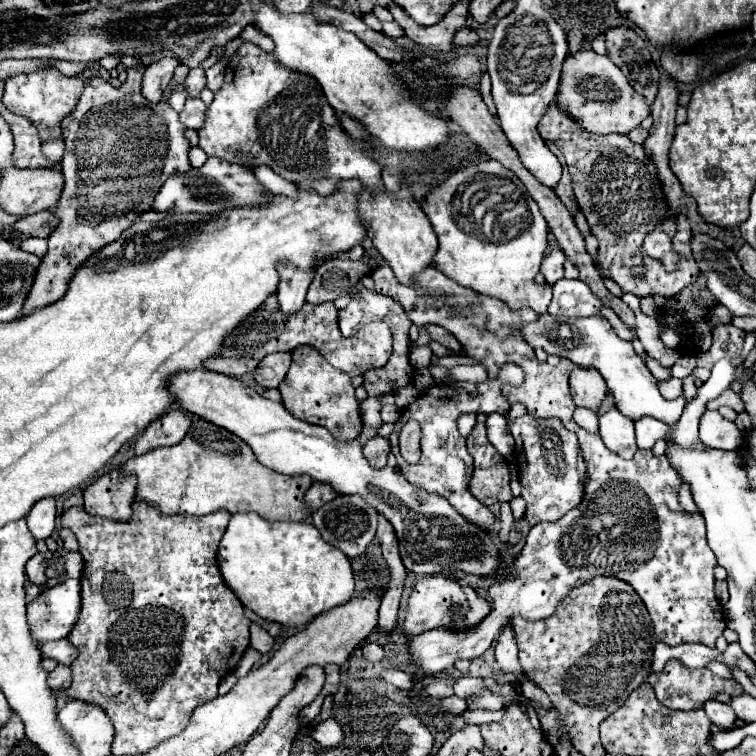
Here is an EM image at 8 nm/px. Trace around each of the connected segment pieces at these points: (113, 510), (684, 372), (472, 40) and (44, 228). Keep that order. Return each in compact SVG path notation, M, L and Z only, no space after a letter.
M112 470L96 478L84 490L84 510L90 516L128 522L132 518L136 480L116 480L116 472L118 470Z
M694 356L680 357L674 364L674 366L672 366L671 368L671 378L677 377L679 379L684 379L693 372L696 366L697 366L696 357Z
M462 26L460 30L456 30L452 44L454 46L468 46L468 44L476 44L476 42L478 42L478 34L472 28Z
M44 210L26 218L20 218L16 222L16 232L20 236L40 236L46 238L48 232L56 226L56 216L52 210Z

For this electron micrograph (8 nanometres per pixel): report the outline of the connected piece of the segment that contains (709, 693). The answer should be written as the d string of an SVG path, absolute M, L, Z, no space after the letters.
M670 660L662 672L650 674L648 682L652 684L656 698L668 706L668 708L676 708L676 710L692 710L692 708L702 708L704 700L716 698L716 694L728 694L728 696L736 696L742 694L742 686L734 680L724 680L718 678L716 674L712 674L708 668L698 668L698 670L690 670L686 666L682 666L678 660Z

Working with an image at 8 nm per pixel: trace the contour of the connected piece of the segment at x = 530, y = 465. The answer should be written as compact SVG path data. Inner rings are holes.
M532 414L512 420L508 430L516 442L514 462L518 466L522 498L528 504L524 520L530 526L536 526L538 522L558 520L564 516L564 512L572 510L580 502L580 496L584 492L586 466L576 434L566 430L558 418L536 418Z

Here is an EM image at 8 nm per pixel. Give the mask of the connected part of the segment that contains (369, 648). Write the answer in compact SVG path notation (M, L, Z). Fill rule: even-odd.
M364 642L362 644L362 654L370 660L370 662L380 662L384 658L384 650L378 644L372 642Z

